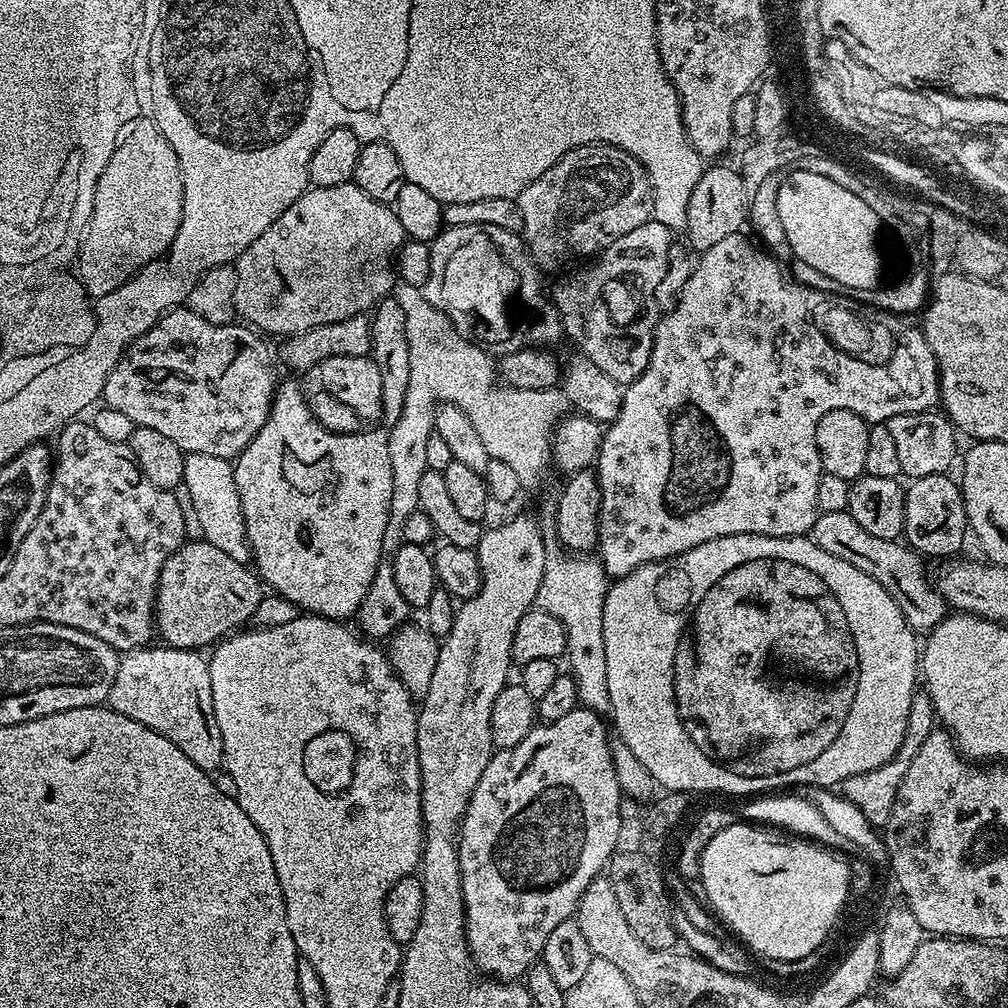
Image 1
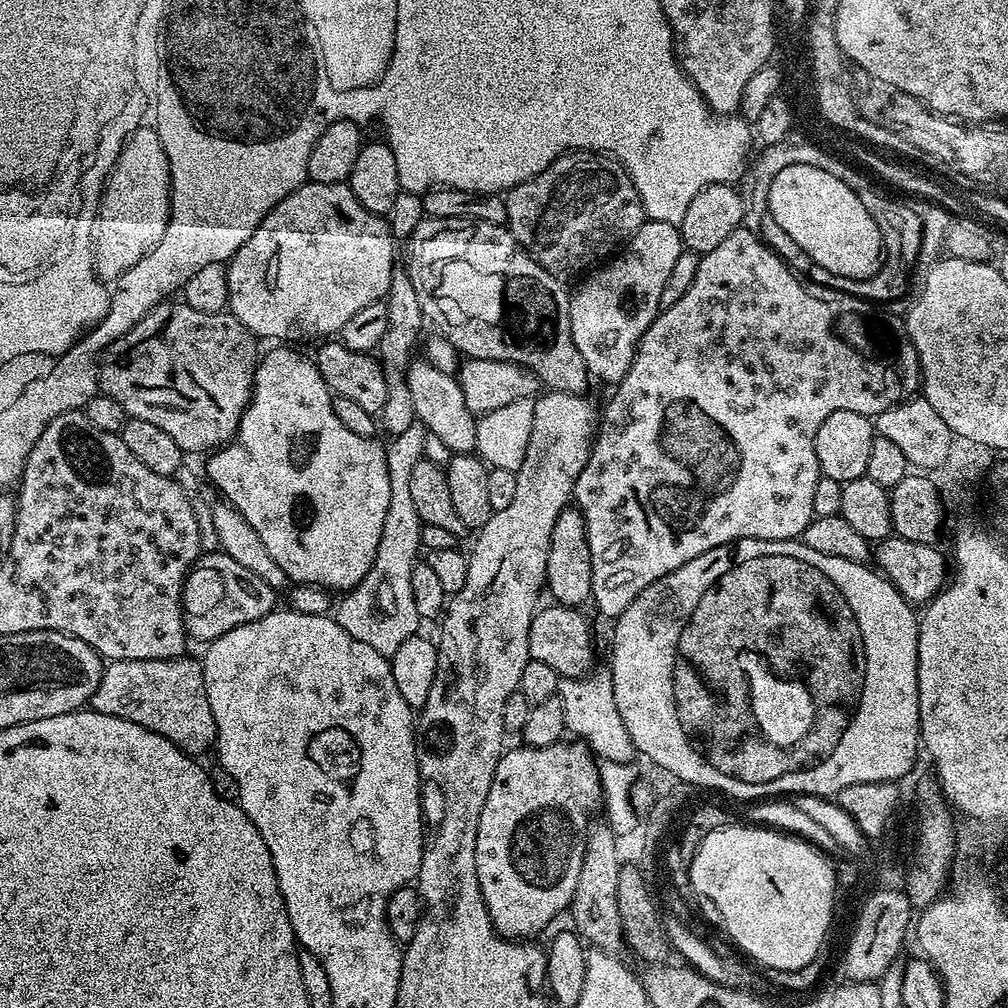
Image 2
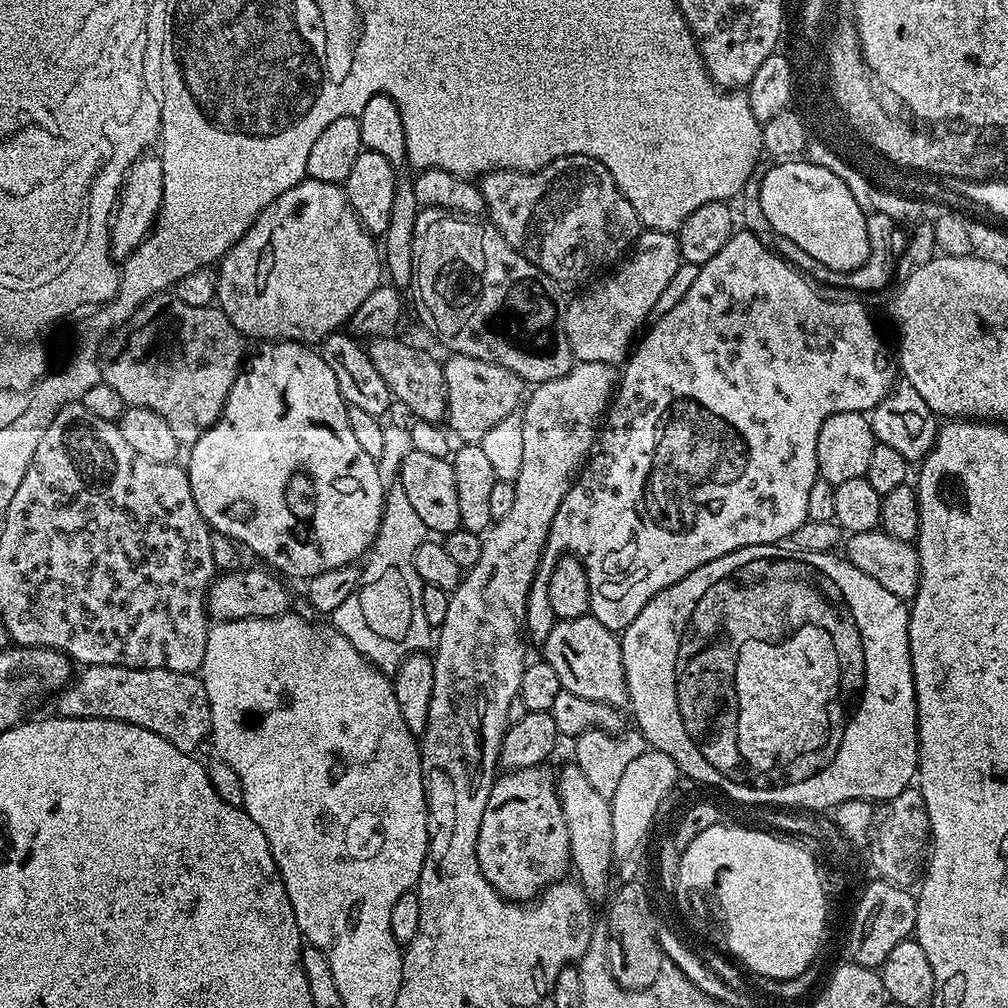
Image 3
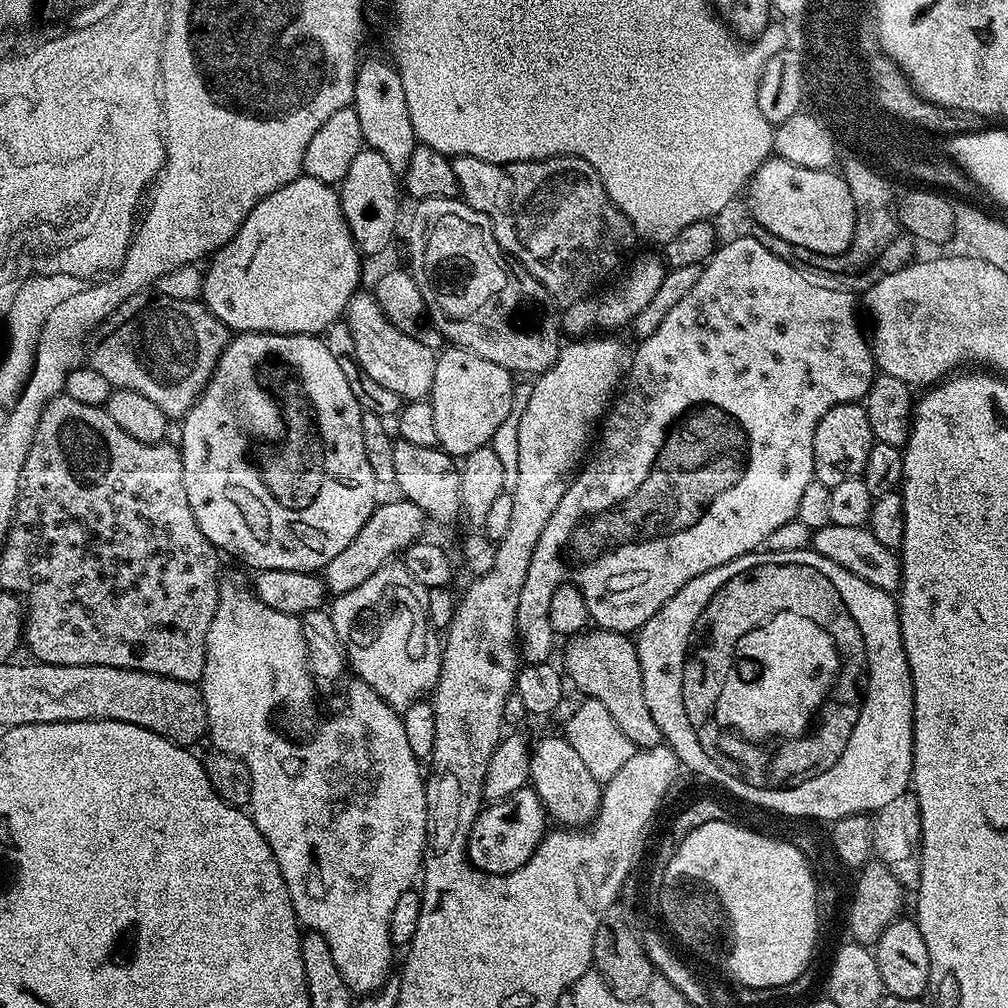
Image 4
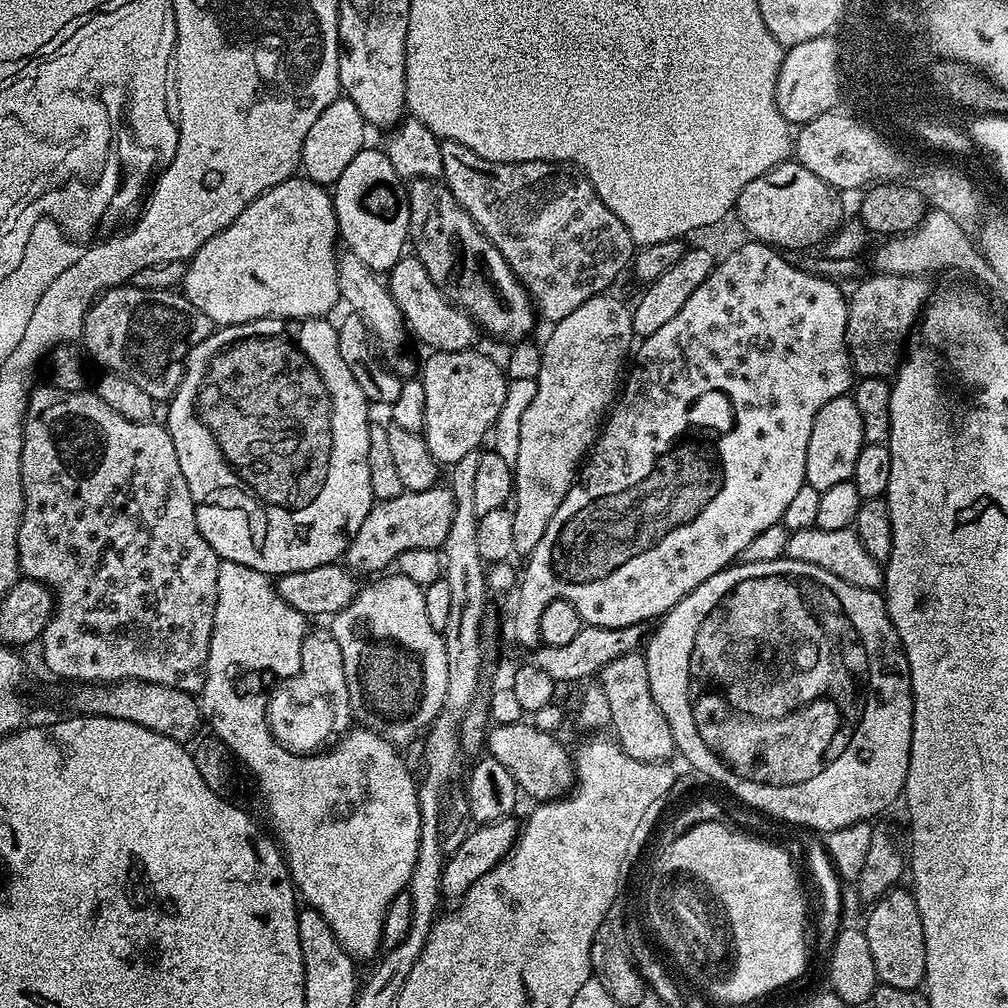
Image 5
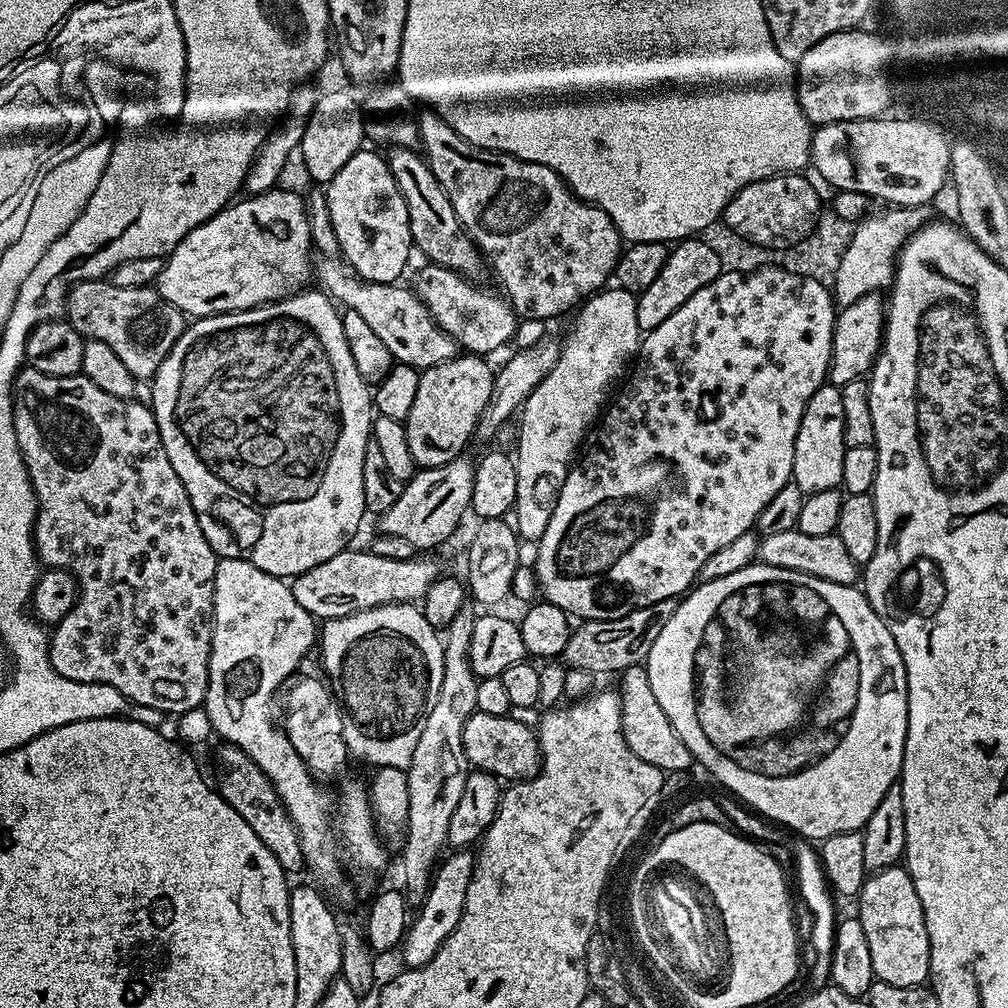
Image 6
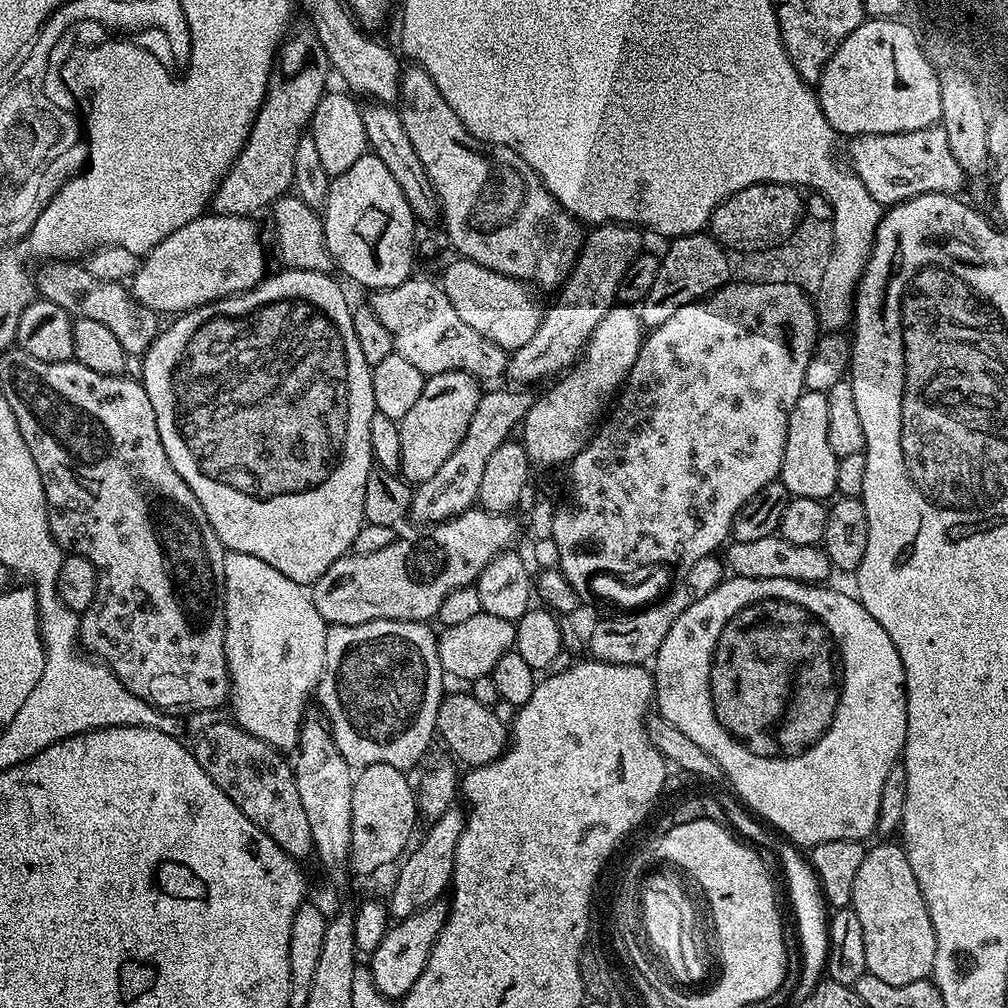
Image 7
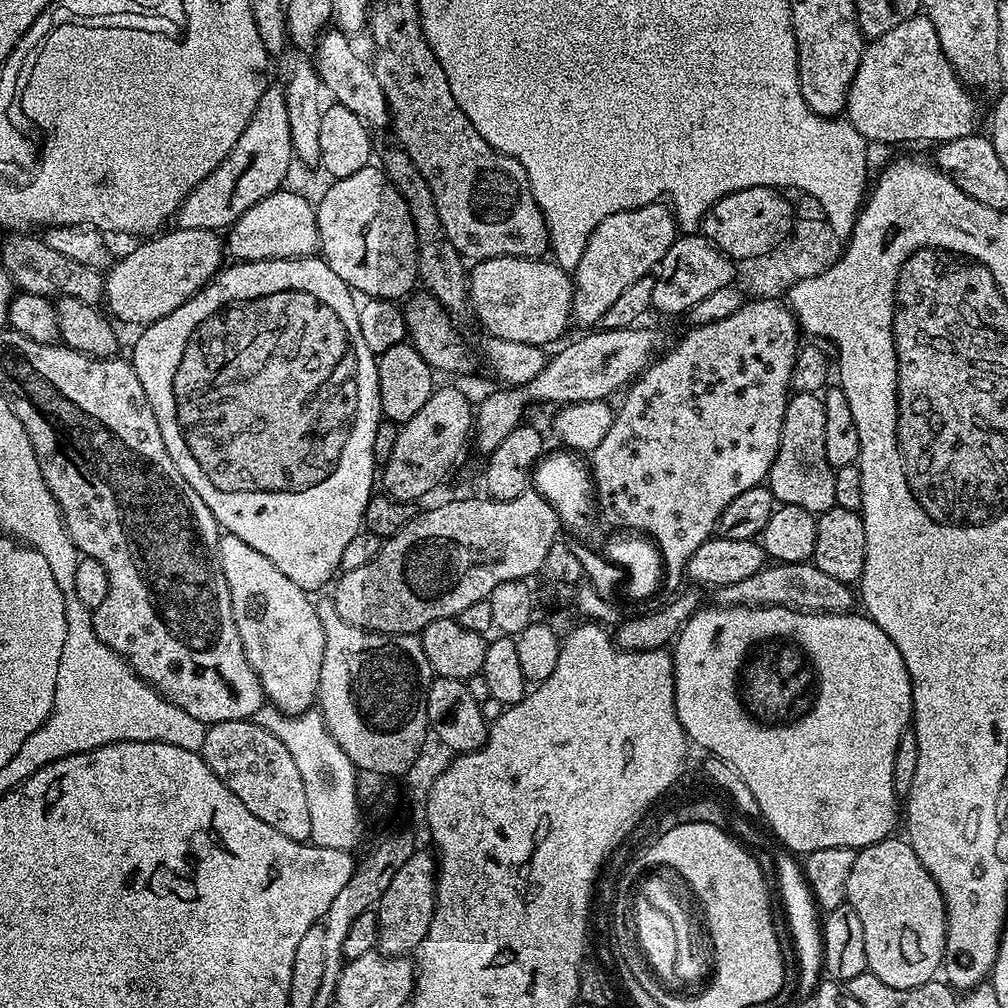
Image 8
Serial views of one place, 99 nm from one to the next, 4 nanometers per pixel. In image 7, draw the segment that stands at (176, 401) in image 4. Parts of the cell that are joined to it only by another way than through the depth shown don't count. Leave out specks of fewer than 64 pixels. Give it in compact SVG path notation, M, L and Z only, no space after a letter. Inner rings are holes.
M44 260L34 272L36 291L43 299L54 302L54 306L62 306L75 319L90 318L93 322L102 322L102 326L110 326L111 332L122 342L122 350L129 357L136 358L147 352L148 348L161 331L161 317L133 300L129 289L124 284L102 282L102 278L94 278L83 263L66 260Z

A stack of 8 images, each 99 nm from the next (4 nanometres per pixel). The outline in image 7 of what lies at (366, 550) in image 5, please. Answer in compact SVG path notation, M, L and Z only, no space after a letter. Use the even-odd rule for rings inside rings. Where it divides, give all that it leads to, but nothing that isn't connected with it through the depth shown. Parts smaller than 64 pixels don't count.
M507 387L496 388L493 392L485 391L481 395L478 406L474 406L474 418L470 418L470 430L466 430L466 438L462 438L458 450L454 450L454 454L450 454L450 458L446 458L446 462L442 462L442 466L438 466L434 478L415 485L410 511L410 520L413 520L414 523L424 524L423 526L441 524L443 520L449 520L458 514L467 512L477 503L476 495L478 494L478 486L482 483L482 469L486 467L490 454L494 454L494 450L498 450L498 446L502 446L504 441L513 435L512 431L515 428L517 431L518 425L530 410L534 399L533 393L528 393L531 391L525 390L523 387Z

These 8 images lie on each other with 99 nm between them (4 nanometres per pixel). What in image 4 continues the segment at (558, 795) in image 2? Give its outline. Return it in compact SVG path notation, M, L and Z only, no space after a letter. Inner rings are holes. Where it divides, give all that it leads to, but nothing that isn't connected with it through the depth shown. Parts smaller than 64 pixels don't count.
M531 786L514 790L514 794L489 803L476 817L468 835L468 860L483 872L510 874L532 857L532 851L546 835L547 824L550 820L536 791Z

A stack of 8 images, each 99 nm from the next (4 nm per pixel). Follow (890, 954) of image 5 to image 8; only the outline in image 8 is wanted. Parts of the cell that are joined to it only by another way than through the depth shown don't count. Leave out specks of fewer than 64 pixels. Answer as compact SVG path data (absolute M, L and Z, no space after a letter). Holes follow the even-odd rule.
M889 838L882 842L874 842L870 846L857 851L854 858L854 866L850 870L850 879L846 881L846 894L848 895L846 902L858 914L858 922L862 922L862 942L866 942L868 971L873 972L878 978L882 978L882 982L886 982L886 986L913 988L914 986L922 986L927 980L933 979L941 971L944 962L944 943L946 942L946 934L948 933L948 918L944 910L944 899L934 882L934 878L928 873L926 866L922 866L918 854L914 854L914 850L907 839L896 839Z

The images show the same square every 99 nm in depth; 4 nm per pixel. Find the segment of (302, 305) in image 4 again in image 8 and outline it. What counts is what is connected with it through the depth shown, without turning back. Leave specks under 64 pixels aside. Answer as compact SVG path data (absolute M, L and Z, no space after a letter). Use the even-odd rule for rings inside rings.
M177 227L171 231L137 243L140 245L133 252L126 253L121 260L119 257L111 265L104 281L104 296L106 304L108 300L107 311L121 325L147 326L158 318L166 318L166 314L178 310L195 292L203 290L225 263L226 244L219 231Z

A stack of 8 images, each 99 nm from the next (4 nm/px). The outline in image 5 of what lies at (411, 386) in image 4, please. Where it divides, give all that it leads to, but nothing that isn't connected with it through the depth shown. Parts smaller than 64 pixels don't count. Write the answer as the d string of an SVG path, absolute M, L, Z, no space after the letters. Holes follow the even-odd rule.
M344 250L336 257L338 270L338 290L340 300L348 303L353 313L360 316L368 335L383 363L387 364L397 376L408 378L413 375L412 360L404 353L404 343L410 340L410 333L404 323L404 315L398 310L394 298L388 293L388 285L373 272L358 254Z

